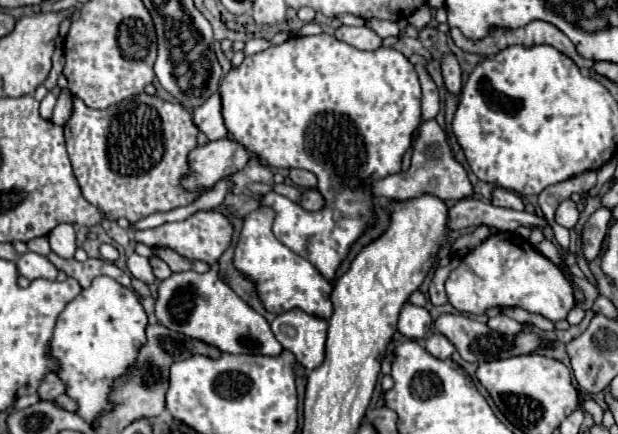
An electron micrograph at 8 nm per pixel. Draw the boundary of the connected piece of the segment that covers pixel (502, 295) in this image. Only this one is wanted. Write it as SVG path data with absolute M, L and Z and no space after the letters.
M498 232L468 252L460 266L450 272L446 294L450 304L460 312L486 314L494 306L522 308L552 322L566 320L568 312L576 306L574 288L560 268L516 232Z

